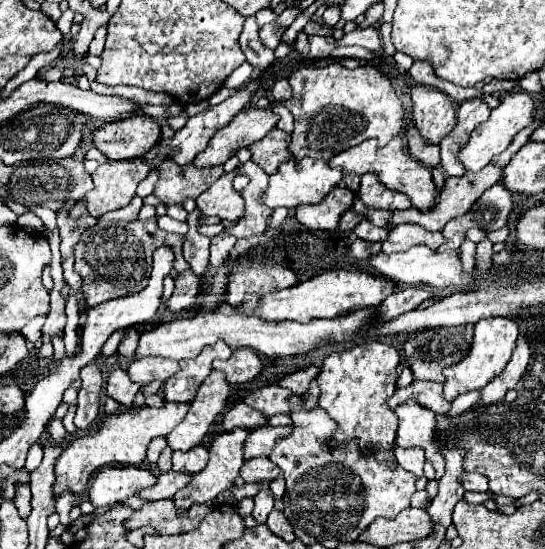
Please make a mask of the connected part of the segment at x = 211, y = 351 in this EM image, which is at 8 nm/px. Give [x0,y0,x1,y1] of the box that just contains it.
[164,341,232,403]

